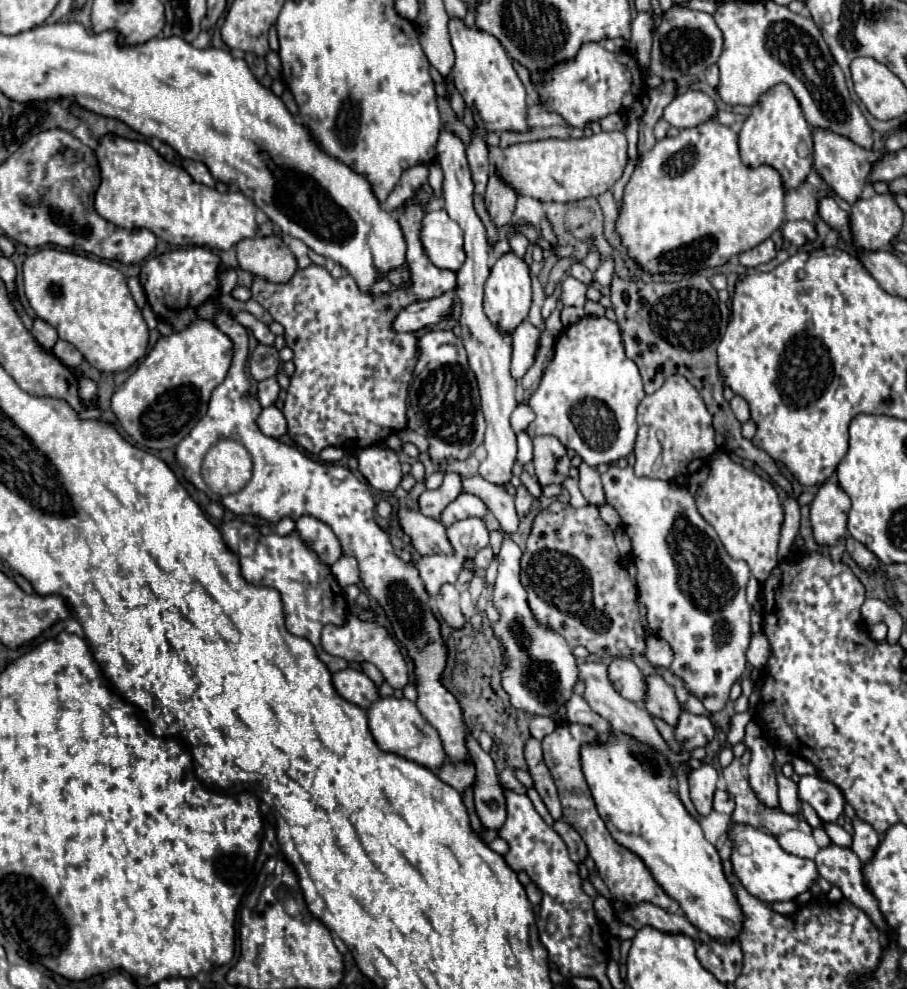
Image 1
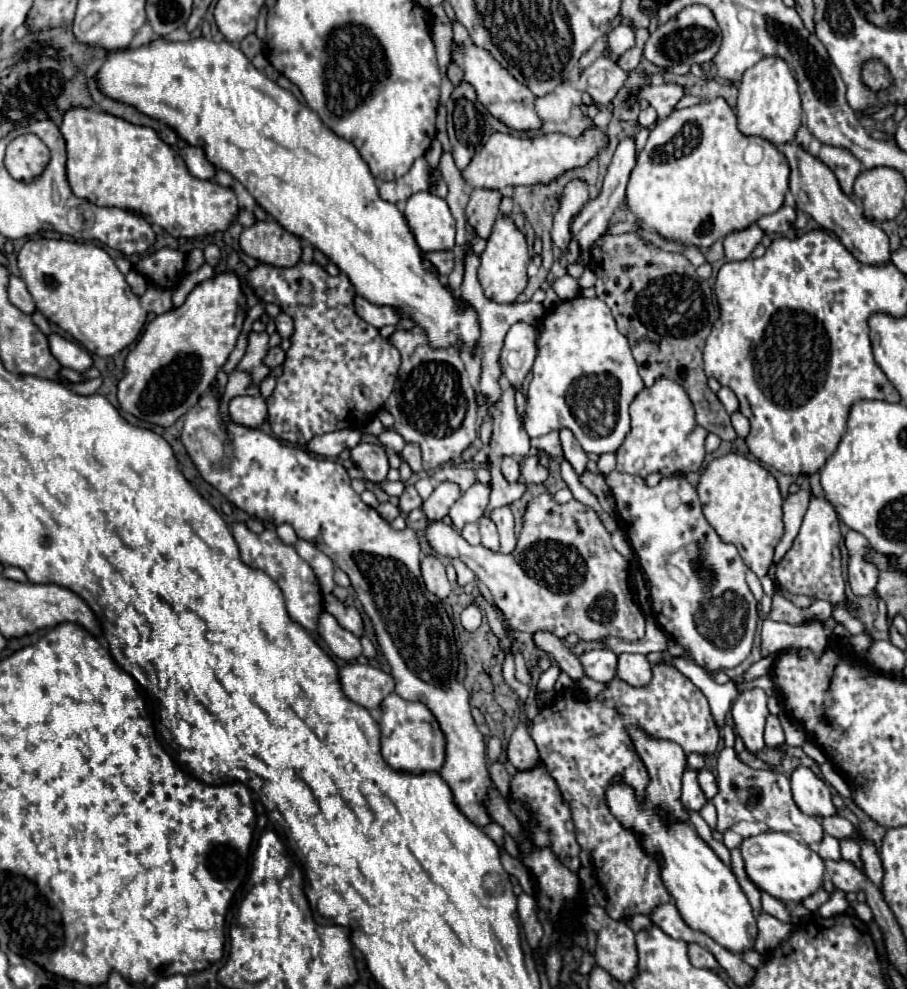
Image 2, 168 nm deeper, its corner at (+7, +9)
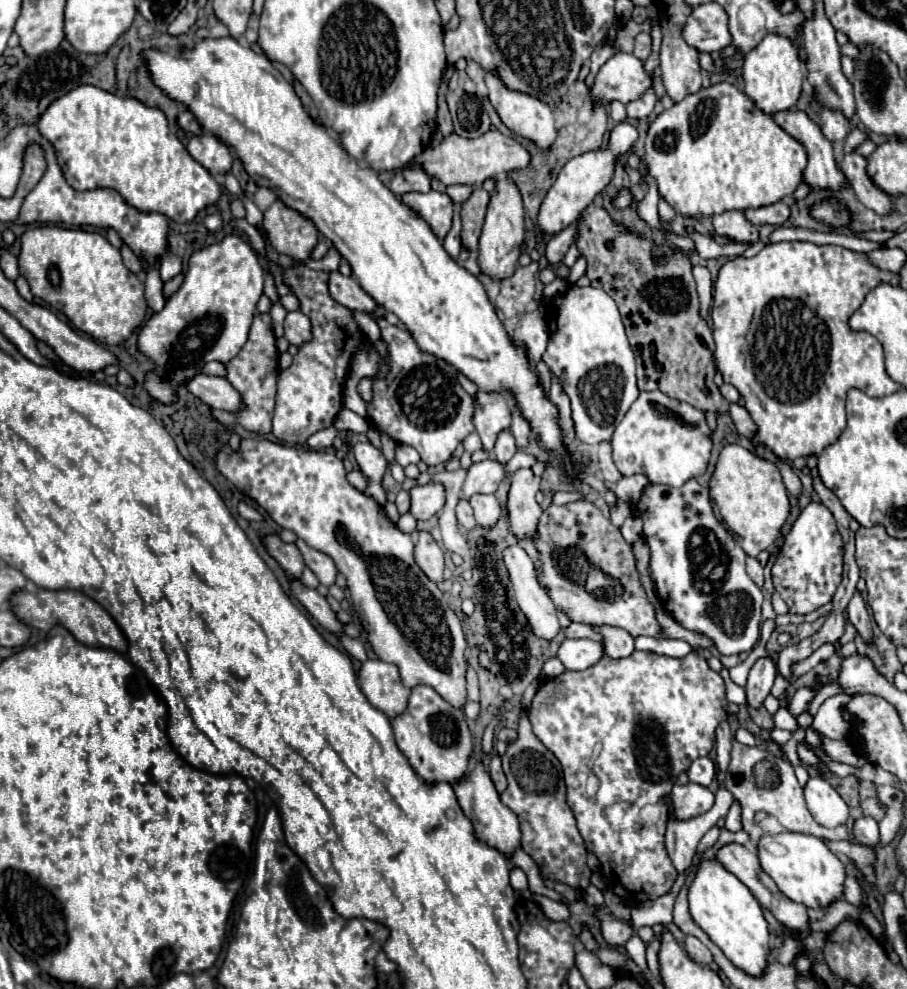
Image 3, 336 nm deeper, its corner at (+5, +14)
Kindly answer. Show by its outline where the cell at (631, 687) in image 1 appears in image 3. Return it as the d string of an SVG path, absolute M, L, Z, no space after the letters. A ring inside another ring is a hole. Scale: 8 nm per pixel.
M566 638L562 646L558 648L558 658L568 670L586 670L588 666L594 666L604 656L604 646L600 642L592 640L570 640Z

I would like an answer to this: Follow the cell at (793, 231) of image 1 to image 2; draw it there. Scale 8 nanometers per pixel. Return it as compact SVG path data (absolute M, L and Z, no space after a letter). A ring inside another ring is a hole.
M782 205L776 213L772 215L764 215L762 219L756 221L756 225L764 231L764 233L786 233L796 221L796 211L788 205Z

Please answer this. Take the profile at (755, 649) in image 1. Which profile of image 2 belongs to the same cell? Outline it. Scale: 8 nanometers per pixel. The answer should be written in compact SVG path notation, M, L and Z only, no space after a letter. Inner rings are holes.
M832 617L824 621L808 621L802 625L788 625L764 619L762 655L786 651L790 647L800 647L800 649L810 649L816 657L820 657L832 639L834 627L836 621Z

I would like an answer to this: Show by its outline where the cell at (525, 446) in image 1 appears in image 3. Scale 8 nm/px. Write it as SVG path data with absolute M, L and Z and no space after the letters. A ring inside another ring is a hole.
M478 392L474 426L482 438L484 450L490 452L498 434L512 426L508 398L502 392Z

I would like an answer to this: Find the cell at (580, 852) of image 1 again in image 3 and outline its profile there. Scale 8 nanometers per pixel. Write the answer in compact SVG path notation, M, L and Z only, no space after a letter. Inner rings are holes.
M520 716L518 740L512 742L502 756L508 788L502 792L502 802L518 816L522 832L522 848L540 866L540 874L550 880L560 880L574 890L586 890L590 884L590 868L586 866L586 846L580 838L576 818L566 804L566 788L558 758L536 738L528 716Z

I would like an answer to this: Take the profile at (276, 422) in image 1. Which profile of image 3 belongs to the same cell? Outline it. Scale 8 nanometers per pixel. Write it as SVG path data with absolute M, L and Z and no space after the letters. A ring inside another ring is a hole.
M198 374L188 382L188 390L200 400L204 400L210 408L224 412L244 410L244 400L240 398L240 392L226 378Z

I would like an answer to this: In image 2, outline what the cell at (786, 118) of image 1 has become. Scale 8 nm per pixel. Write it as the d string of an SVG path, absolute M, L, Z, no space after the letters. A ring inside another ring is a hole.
M764 57L754 67L744 71L740 89L738 89L738 129L744 135L760 135L772 141L774 145L782 145L788 141L794 141L796 131L802 123L802 105L800 105L800 93L798 83L780 57Z

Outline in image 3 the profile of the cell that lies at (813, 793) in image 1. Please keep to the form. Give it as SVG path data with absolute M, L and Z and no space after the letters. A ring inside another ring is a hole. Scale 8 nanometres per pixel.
M814 776L804 786L804 800L814 820L826 828L834 828L846 822L848 806L840 794L820 776Z

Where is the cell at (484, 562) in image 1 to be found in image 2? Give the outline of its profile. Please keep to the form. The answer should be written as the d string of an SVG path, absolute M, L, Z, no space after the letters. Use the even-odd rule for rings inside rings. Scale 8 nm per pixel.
M466 523L460 529L460 535L470 543L470 545L478 545L480 543L480 535L478 535L478 525L476 523Z

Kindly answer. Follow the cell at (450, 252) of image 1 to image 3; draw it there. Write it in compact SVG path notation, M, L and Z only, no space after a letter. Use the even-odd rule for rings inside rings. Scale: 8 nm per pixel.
M430 190L428 194L420 192L408 192L402 196L402 202L416 210L434 230L436 238L444 238L448 230L452 228L452 214L454 214L454 202L448 194Z

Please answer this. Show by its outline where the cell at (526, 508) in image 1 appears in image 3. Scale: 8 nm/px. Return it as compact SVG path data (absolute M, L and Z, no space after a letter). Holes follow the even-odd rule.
M510 430L502 432L496 440L496 446L492 450L492 456L498 460L498 462L510 462L510 458L516 454L516 444L514 444L514 436L510 434Z

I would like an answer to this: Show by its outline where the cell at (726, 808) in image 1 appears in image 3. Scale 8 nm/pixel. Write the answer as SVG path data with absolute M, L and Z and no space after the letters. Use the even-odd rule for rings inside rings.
M698 758L688 768L690 782L696 782L700 786L710 786L714 776L716 776L716 764L710 758Z

